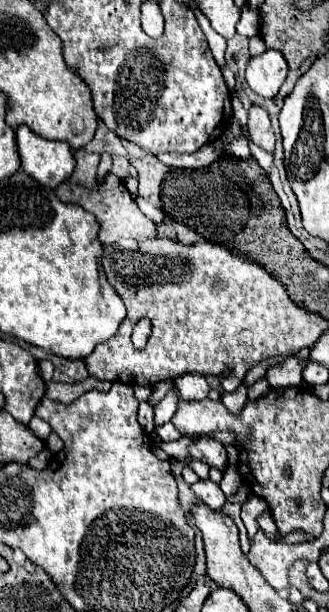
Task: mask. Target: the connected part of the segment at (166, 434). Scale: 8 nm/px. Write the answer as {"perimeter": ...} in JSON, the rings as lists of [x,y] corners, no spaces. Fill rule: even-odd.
{"perimeter":[[[171,422],[167,424],[161,424],[161,426],[155,426],[155,434],[163,440],[163,442],[173,442],[173,440],[179,440],[181,434],[175,430],[175,426]]]}

